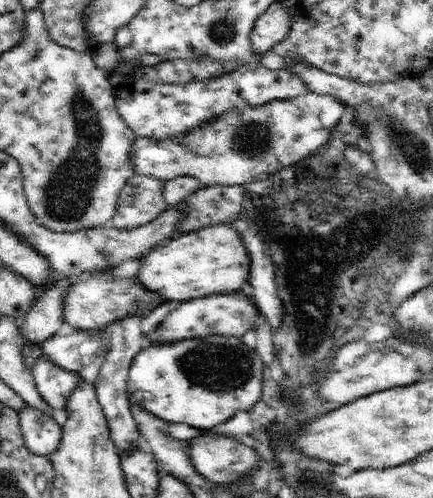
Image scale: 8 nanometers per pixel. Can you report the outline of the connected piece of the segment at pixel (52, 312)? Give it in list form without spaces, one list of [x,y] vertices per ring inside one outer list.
[[[68,277],[55,282],[50,289],[39,293],[30,313],[19,321],[18,331],[25,343],[42,345],[54,337],[64,323],[64,299],[74,285]]]

